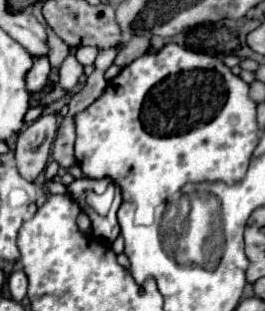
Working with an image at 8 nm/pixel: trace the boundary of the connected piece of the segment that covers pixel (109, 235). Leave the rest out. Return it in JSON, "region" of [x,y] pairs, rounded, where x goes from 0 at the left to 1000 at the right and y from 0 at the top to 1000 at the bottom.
{"region":[[[438,601],[430,653],[423,653],[408,691],[370,691],[370,685],[362,685],[355,672],[340,672],[340,666],[325,672],[325,685],[332,685],[340,711],[347,711],[347,749],[355,749],[362,762],[377,762],[385,775],[400,775],[400,781],[430,781],[430,768],[453,756],[453,730],[438,723],[438,678],[445,678],[453,653],[460,653],[460,640],[453,640],[453,614],[445,614],[445,601]]]}

